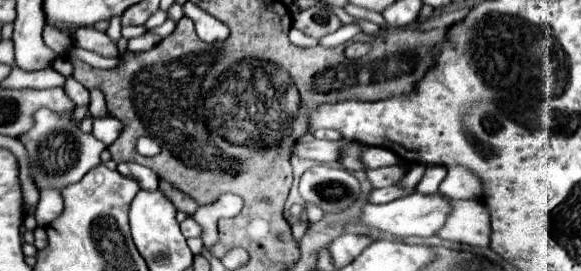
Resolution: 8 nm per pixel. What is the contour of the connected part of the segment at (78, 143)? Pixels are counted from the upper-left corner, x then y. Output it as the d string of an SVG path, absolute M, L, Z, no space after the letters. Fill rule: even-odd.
M39 108L33 114L33 128L29 132L23 132L17 136L17 140L25 146L27 150L27 162L31 168L31 180L39 190L53 188L53 190L63 190L69 184L79 182L91 168L101 164L101 152L105 150L105 144L99 142L93 134L81 132L77 126L73 112L69 114L57 114L47 108Z

